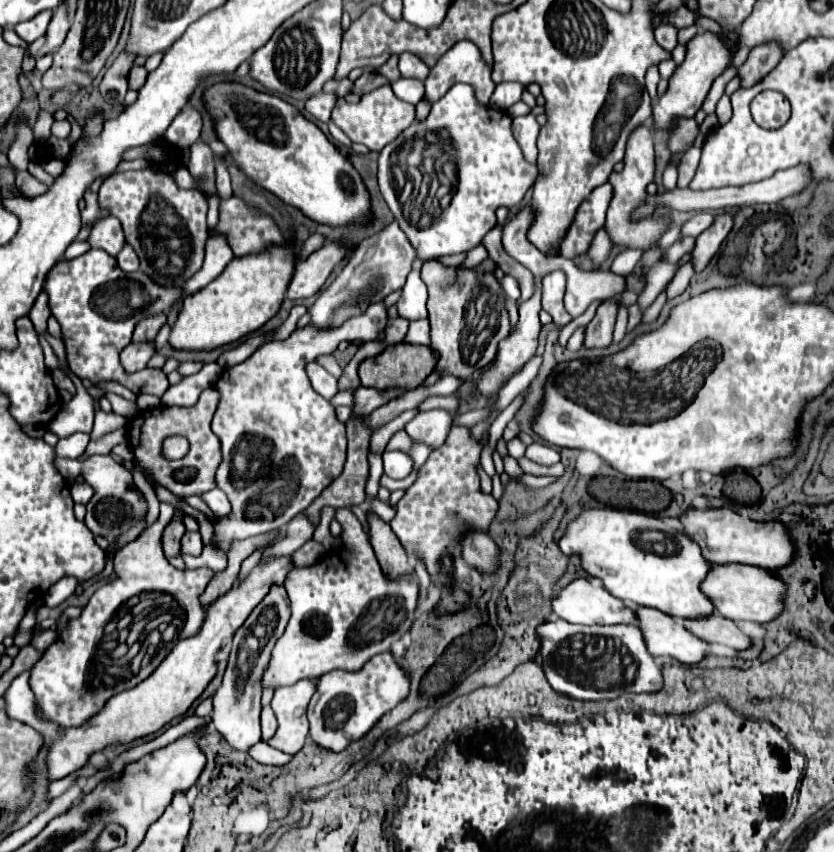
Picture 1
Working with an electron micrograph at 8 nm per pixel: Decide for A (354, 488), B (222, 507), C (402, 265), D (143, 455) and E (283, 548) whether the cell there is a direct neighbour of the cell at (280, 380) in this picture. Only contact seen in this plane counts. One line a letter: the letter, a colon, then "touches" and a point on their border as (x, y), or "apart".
A: touches (340, 475)
B: touches (227, 499)
C: touches (346, 319)
D: touches (216, 435)
E: touches (291, 520)

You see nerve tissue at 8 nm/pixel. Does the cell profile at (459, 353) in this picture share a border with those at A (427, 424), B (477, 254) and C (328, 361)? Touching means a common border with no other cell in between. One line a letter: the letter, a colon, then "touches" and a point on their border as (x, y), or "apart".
A: apart
B: touches (468, 266)
C: apart

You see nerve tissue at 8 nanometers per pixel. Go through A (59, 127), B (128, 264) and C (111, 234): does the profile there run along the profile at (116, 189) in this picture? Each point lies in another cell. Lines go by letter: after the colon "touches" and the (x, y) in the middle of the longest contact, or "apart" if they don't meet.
A: apart
B: touches (135, 253)
C: touches (121, 225)

